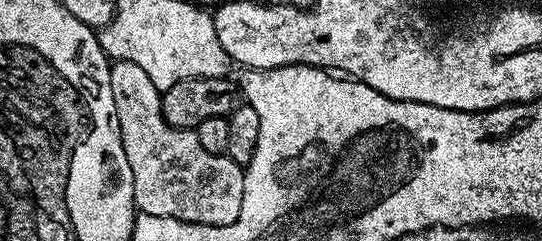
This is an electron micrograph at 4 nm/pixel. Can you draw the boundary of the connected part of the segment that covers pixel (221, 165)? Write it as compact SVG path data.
M116 61L110 66L107 75L107 85L113 87L113 103L115 104L115 126L121 131L121 147L123 148L123 157L129 159L129 171L131 172L131 199L134 208L139 213L145 215L157 215L158 217L172 217L178 221L188 221L194 225L232 225L237 219L237 215L241 215L241 199L243 198L243 175L244 166L238 165L233 159L229 159L225 155L213 155L209 151L205 151L205 147L201 147L201 142L197 139L194 129L178 129L173 127L165 119L163 114L163 98L161 90L153 87L153 79L149 79L149 75L145 75L142 67L137 67L137 63L129 63L128 61Z

